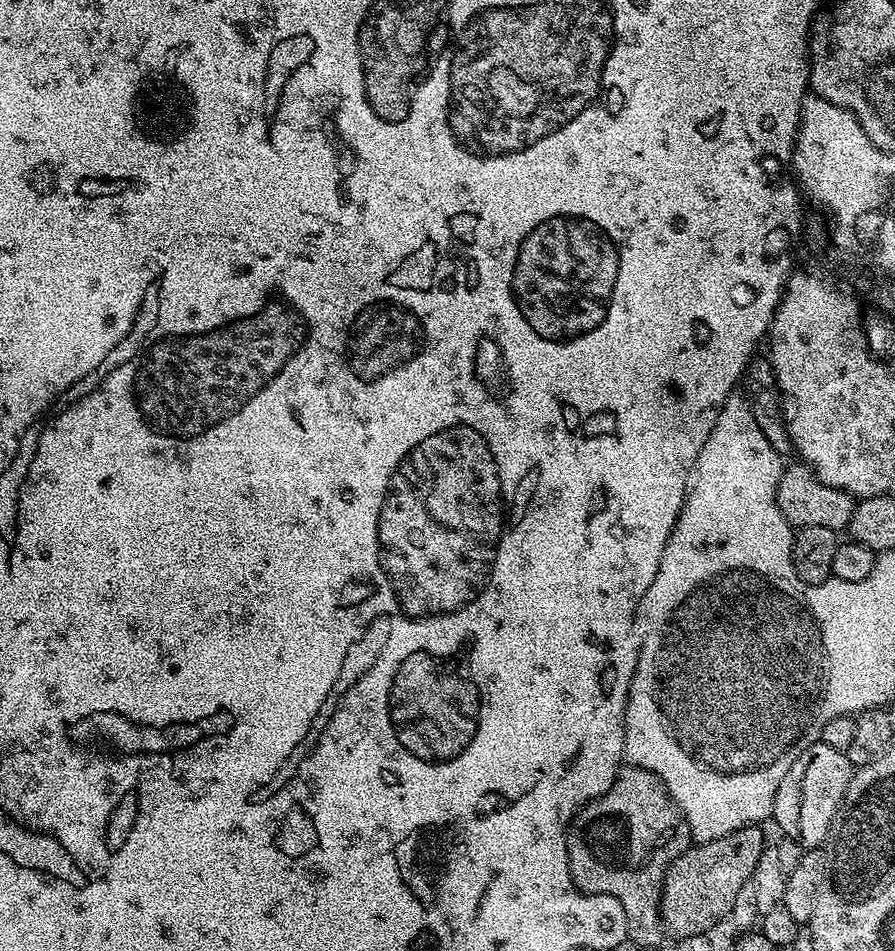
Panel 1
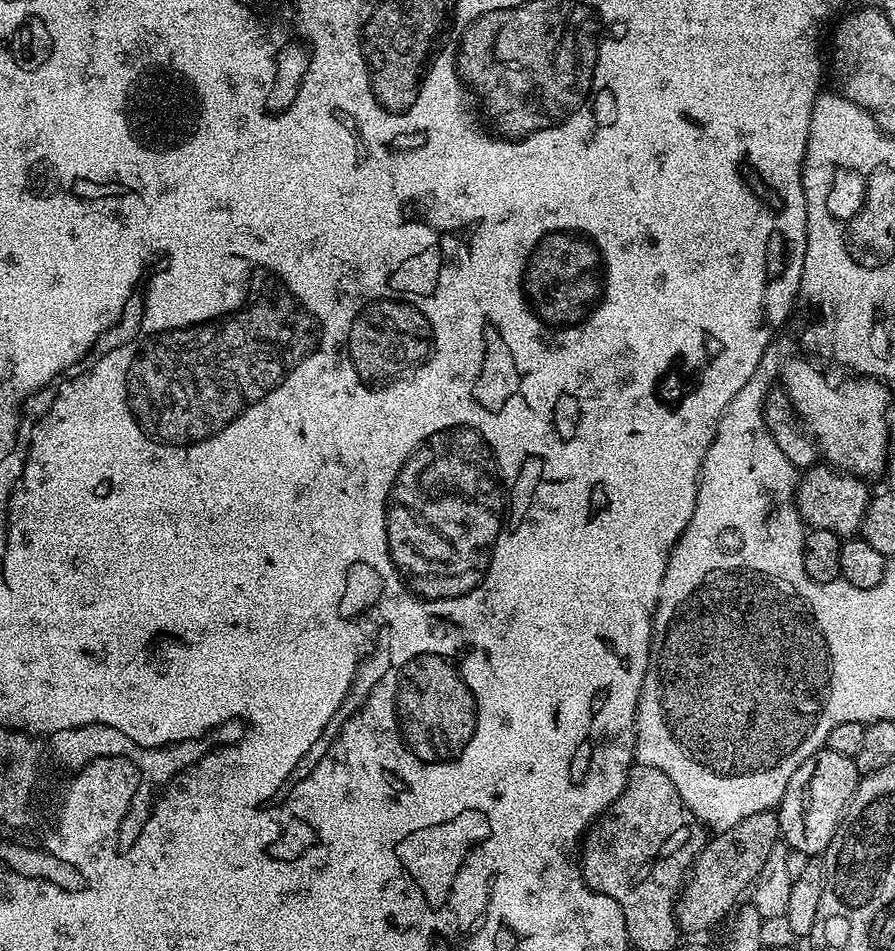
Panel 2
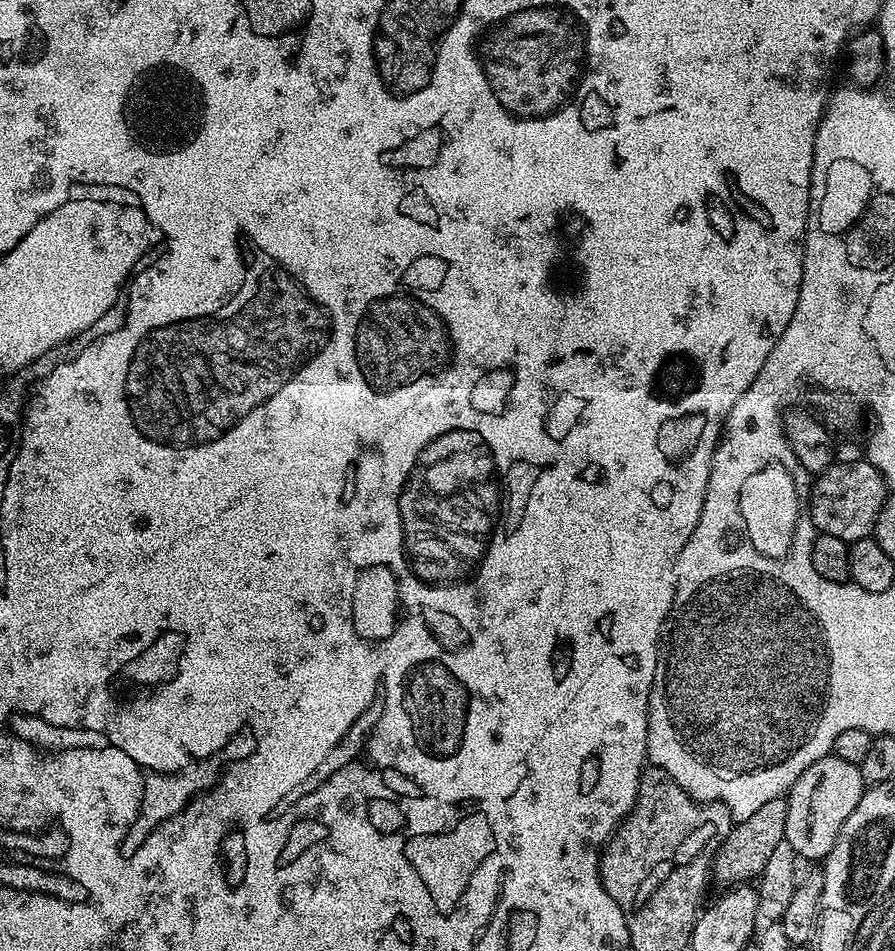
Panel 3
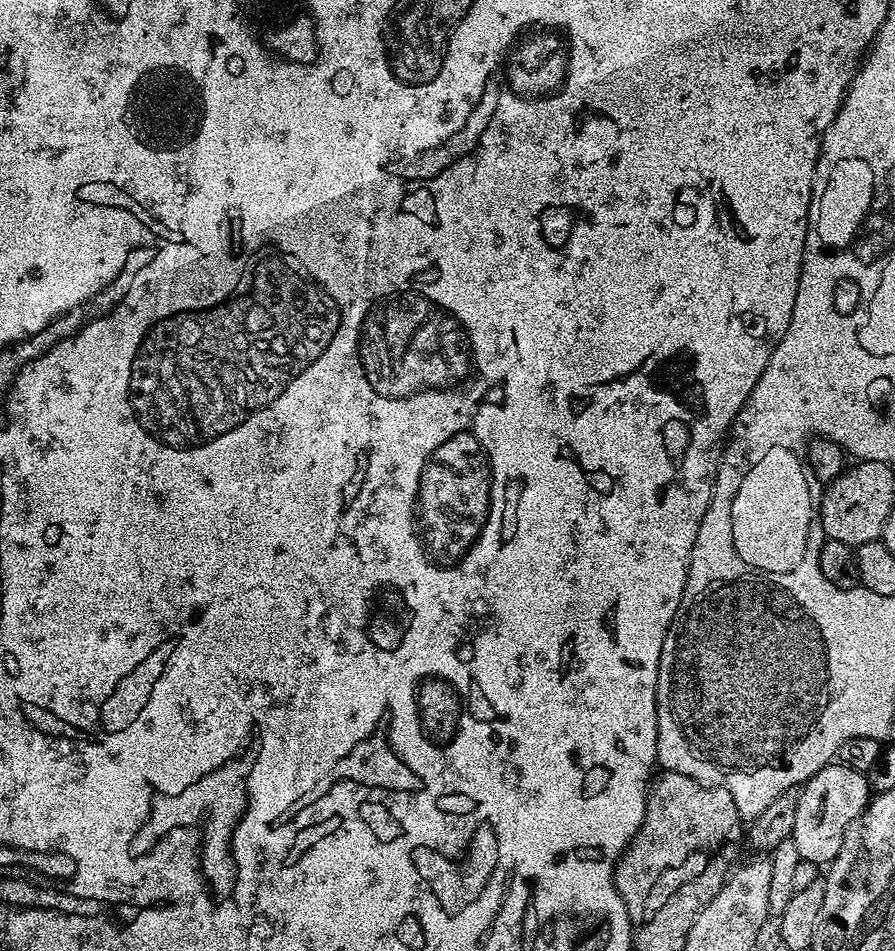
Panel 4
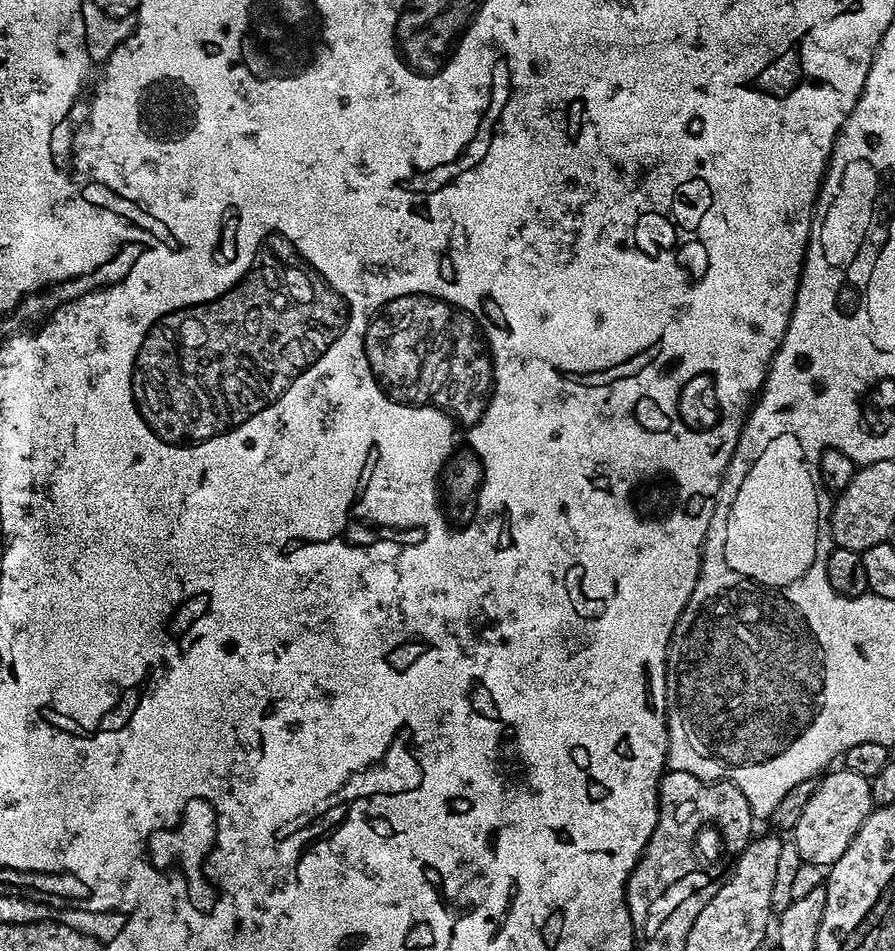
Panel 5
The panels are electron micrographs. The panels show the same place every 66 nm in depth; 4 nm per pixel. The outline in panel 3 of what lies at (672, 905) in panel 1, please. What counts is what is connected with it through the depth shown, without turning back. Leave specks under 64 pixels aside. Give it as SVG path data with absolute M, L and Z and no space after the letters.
M784 796L770 798L750 818L737 820L732 825L726 842L722 842L712 860L712 876L723 886L744 886L755 881L762 874L762 866L766 866L770 854L782 842L786 834L786 810L788 801Z

